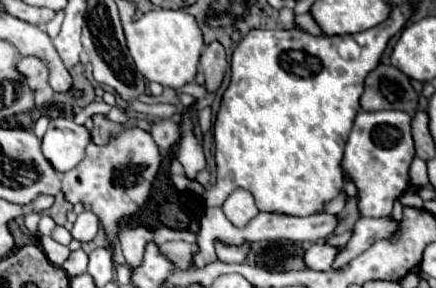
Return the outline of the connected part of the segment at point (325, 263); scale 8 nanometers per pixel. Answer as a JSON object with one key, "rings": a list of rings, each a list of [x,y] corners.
{"rings":[[[313,243],[307,251],[305,251],[305,265],[307,269],[315,269],[315,271],[327,271],[331,269],[331,263],[335,261],[335,255],[339,255],[341,247],[339,245],[329,245],[329,243]]]}

